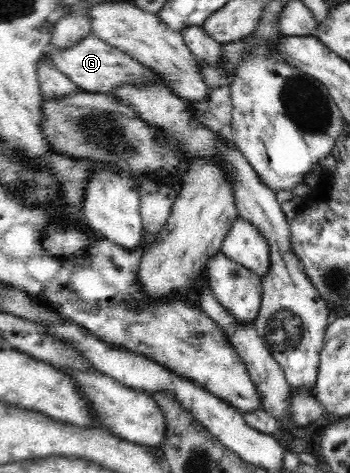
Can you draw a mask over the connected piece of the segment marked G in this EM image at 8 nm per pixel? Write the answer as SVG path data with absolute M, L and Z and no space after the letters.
M93 33L83 41L79 41L73 49L65 49L65 51L57 51L49 49L46 54L53 60L53 64L61 70L75 85L89 92L112 93L119 87L132 85L139 89L143 89L145 85L151 87L165 87L169 93L172 93L171 88L166 87L165 82L159 74L155 74L151 68L141 64L140 61L133 59L128 53L122 52L120 49L107 45L101 41Z

